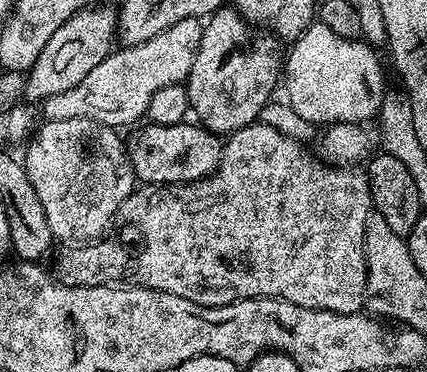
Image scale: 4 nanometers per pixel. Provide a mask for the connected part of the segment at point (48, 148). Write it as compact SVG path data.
M67 118L66 120L45 121L44 127L32 138L28 151L22 154L24 171L38 192L42 212L46 212L46 224L50 224L53 239L60 244L92 244L95 238L105 237L104 229L113 225L120 213L120 205L137 189L138 179L132 171L126 142L119 138L117 131L103 126L92 118Z

